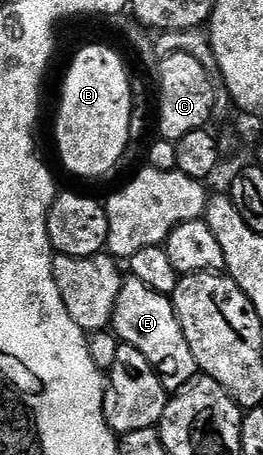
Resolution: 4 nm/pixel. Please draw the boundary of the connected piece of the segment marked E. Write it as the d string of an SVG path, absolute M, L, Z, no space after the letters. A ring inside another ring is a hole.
M127 278L120 289L120 297L116 297L112 330L121 342L132 345L132 349L140 349L140 353L148 357L148 361L158 370L167 392L181 392L195 382L199 374L198 362L188 345L188 337L184 337L184 329L176 317L171 296L156 293L156 289L148 289L144 281Z

